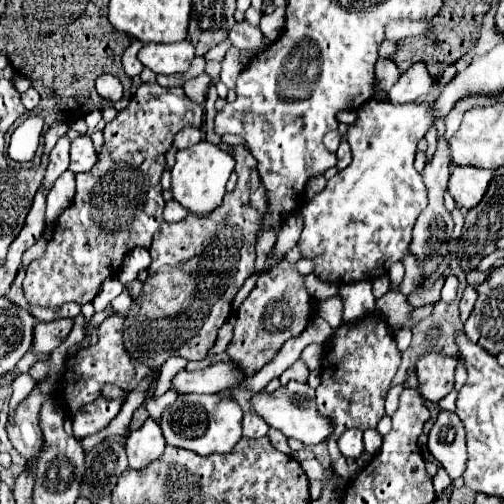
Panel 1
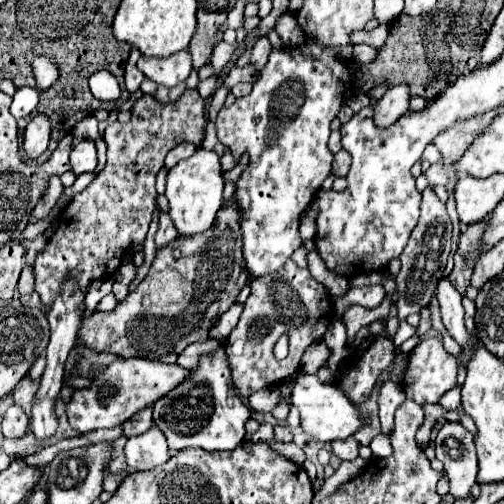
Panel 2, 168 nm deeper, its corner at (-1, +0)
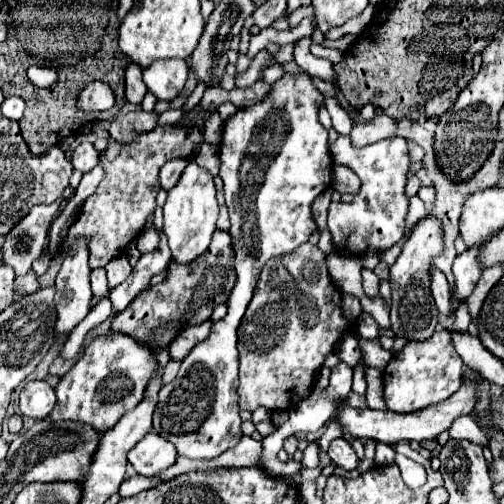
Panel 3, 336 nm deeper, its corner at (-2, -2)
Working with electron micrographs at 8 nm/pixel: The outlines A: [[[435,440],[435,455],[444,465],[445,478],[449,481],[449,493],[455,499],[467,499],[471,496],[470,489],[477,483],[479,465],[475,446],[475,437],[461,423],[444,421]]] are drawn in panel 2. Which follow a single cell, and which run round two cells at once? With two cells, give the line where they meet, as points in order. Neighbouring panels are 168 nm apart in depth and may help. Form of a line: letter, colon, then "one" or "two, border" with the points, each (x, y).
A: one

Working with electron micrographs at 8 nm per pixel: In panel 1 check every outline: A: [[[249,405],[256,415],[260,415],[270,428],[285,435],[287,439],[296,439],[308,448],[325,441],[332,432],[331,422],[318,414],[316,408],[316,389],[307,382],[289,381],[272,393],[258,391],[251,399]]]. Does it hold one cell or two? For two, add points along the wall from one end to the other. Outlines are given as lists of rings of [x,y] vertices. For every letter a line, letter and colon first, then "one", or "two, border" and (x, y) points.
A: one

